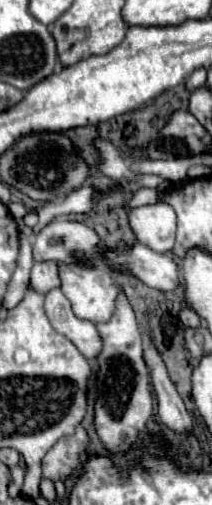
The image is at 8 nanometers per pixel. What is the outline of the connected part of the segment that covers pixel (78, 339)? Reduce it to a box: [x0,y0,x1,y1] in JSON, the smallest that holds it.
[45,289,101,359]

